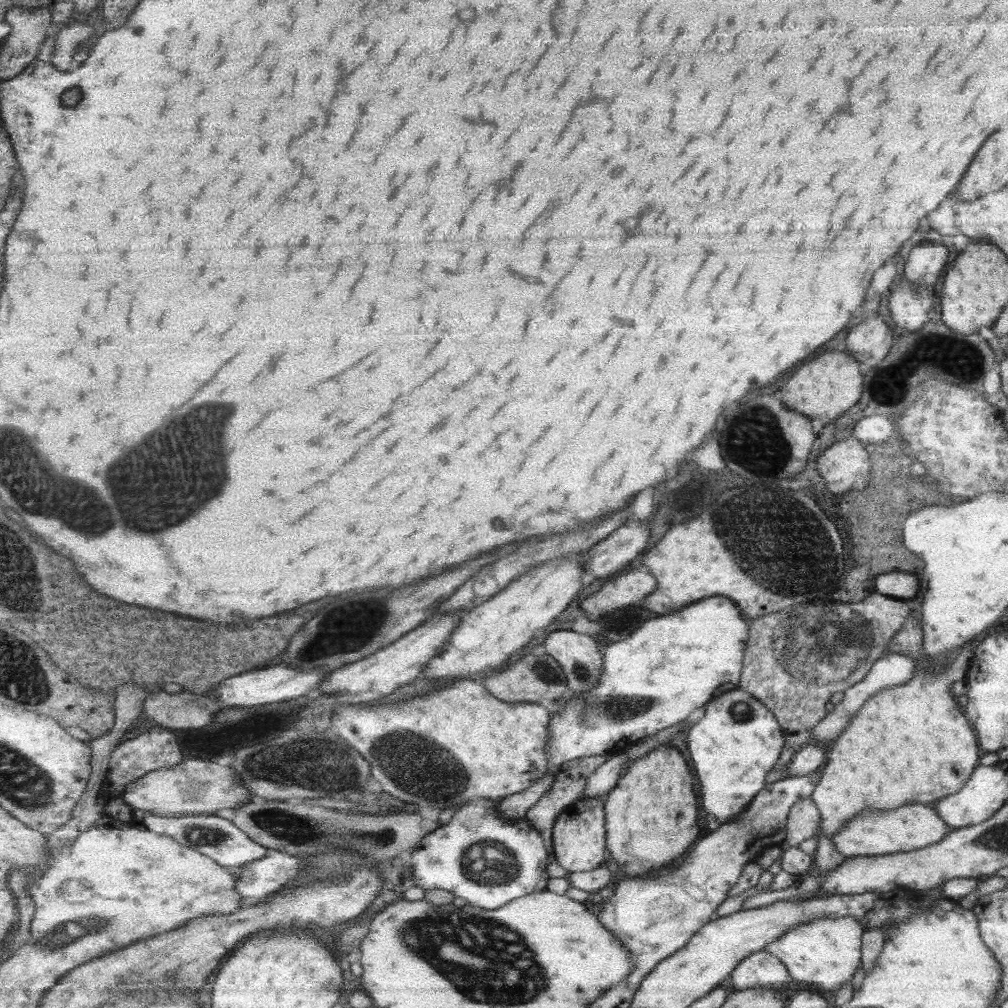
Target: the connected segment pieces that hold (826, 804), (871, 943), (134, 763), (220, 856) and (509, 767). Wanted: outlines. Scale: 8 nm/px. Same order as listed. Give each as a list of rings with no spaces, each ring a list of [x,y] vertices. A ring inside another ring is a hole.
[[[969,648],[959,649],[951,662],[937,674],[931,674],[931,669],[924,666],[916,666],[905,684],[888,686],[874,694],[845,725],[843,732],[833,740],[831,750],[825,752],[825,760],[819,770],[819,783],[809,796],[817,808],[823,836],[833,836],[851,818],[867,809],[883,811],[909,802],[932,806],[937,798],[955,794],[963,787],[978,764],[982,751],[956,698],[950,693],[950,686],[965,679],[971,657]]]
[[[880,928],[864,930],[860,940],[860,961],[859,967],[850,980],[852,990],[859,988],[865,975],[873,968],[874,962],[881,954],[882,944],[884,943],[883,932]]]
[[[157,724],[134,738],[123,739],[123,742],[117,745],[111,756],[107,780],[103,784],[103,793],[109,798],[122,797],[127,785],[141,779],[149,772],[165,768],[171,769],[173,766],[180,765],[181,761],[184,761],[183,752],[177,744],[177,736],[169,731],[169,728],[166,729]]]
[[[133,811],[132,822],[140,828],[152,830],[157,834],[164,834],[177,839],[178,843],[189,848],[201,851],[210,856],[221,866],[235,866],[243,868],[250,862],[261,860],[269,854],[269,850],[261,843],[255,842],[249,835],[241,830],[232,820],[211,814],[185,814],[185,815],[156,815],[148,811]]]
[[[473,677],[458,678],[444,685],[426,691],[421,698],[399,704],[369,708],[345,705],[337,709],[333,715],[337,733],[373,764],[373,778],[379,782],[375,786],[405,803],[441,810],[451,805],[463,806],[467,798],[469,802],[475,798],[502,800],[527,790],[543,775],[553,772],[549,768],[547,750],[553,714],[541,703],[505,702]]]

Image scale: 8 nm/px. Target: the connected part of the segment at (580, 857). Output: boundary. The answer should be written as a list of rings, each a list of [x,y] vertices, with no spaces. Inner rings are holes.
[[[601,797],[580,799],[561,813],[553,829],[554,855],[568,874],[595,870],[608,858],[605,848],[605,800]]]

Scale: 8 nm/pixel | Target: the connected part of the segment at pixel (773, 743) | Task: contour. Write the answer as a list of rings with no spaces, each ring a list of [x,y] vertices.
[[[739,688],[713,697],[704,707],[704,714],[689,728],[689,758],[693,762],[699,781],[699,794],[703,810],[713,814],[720,823],[733,822],[733,818],[748,809],[749,801],[763,788],[765,775],[771,772],[781,752],[784,732],[774,716],[748,691]]]

